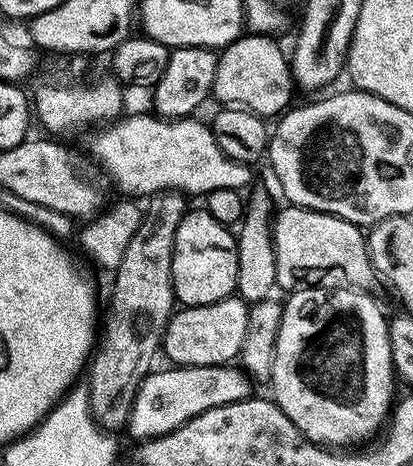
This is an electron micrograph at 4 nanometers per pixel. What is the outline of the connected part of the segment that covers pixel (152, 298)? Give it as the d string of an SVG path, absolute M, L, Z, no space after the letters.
M157 194L148 204L142 225L132 243L128 246L124 259L116 270L114 291L110 301L110 311L106 319L106 329L90 363L88 376L89 397L91 399L92 418L105 432L115 433L125 430L132 414L133 403L142 383L155 368L156 357L159 358L165 331L176 313L176 294L173 291L173 249L176 233L182 219L188 212L187 198L183 194Z

